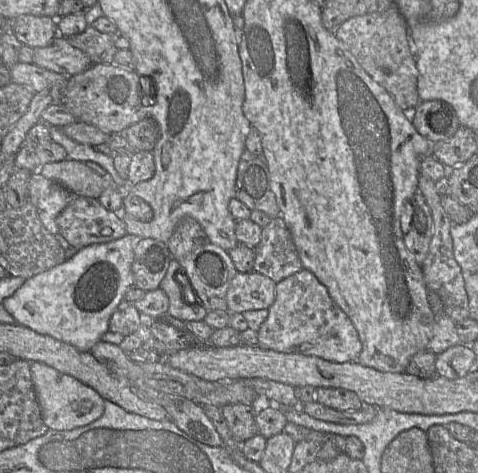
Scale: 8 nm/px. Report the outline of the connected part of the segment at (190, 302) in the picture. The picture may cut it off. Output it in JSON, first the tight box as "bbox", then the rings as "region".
{"bbox":[160,258,208,321],"region":[[[172,258],[160,288],[169,298],[168,313],[182,321],[202,321],[208,311],[191,290],[180,264]]]}

